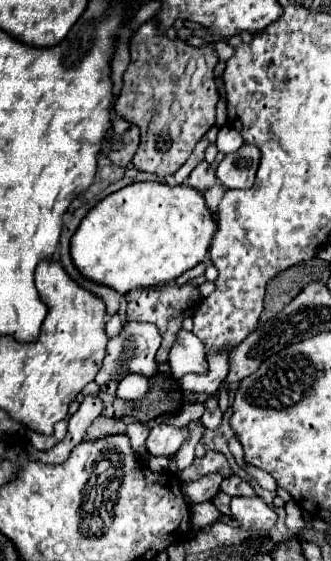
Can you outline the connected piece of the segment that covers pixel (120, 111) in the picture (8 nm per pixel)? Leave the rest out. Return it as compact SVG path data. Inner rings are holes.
M155 19L143 23L129 41L131 63L123 75L123 89L115 111L119 117L135 121L141 129L141 145L133 157L135 167L165 177L187 161L195 145L215 125L219 93L213 83L213 69L217 55L209 45L191 49L181 39L169 39L163 33L151 35L151 31L157 31ZM189 49L195 55L189 55Z

